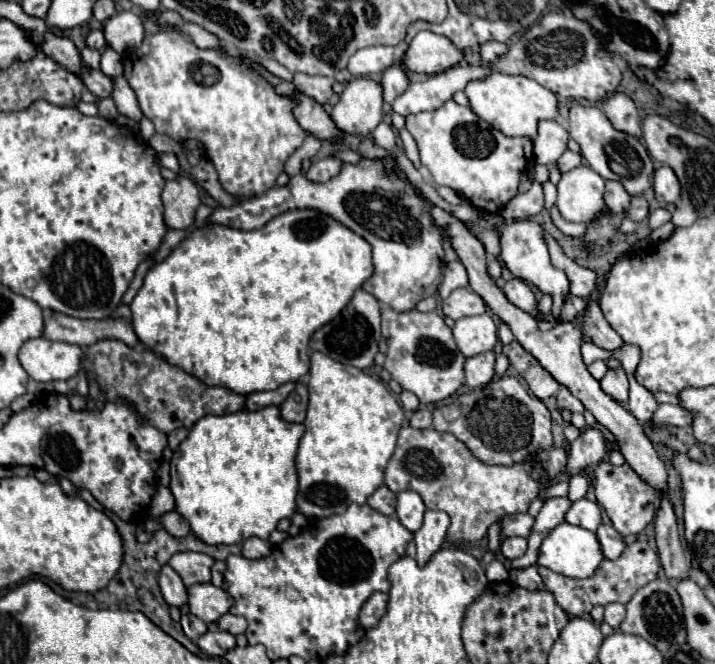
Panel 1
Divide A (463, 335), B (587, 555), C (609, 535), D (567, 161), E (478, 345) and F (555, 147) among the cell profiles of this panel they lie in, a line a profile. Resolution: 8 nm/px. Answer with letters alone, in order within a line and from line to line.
A E
B
C
D
F

